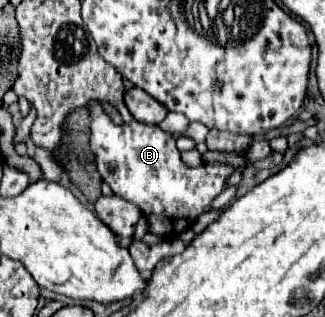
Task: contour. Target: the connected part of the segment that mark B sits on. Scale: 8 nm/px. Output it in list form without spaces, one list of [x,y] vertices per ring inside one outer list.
[[[90,100],[88,110],[90,110],[90,150],[94,154],[94,162],[96,162],[100,176],[112,188],[114,194],[126,198],[128,202],[136,204],[142,210],[142,214],[148,220],[148,232],[154,236],[172,238],[174,232],[186,230],[192,222],[198,220],[198,216],[212,210],[212,200],[226,188],[230,174],[236,170],[228,162],[214,162],[214,164],[202,162],[200,166],[190,168],[182,164],[174,138],[162,132],[158,126],[144,124],[138,120],[132,120],[130,124],[114,124],[108,118],[108,114],[102,110],[98,100],[96,102]]]

